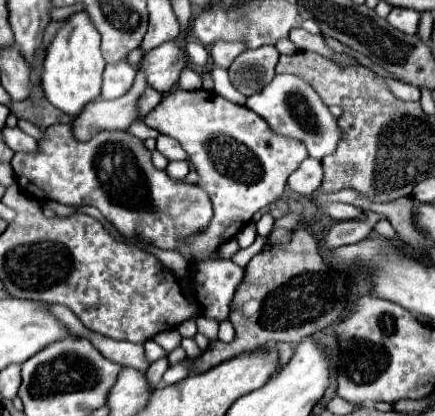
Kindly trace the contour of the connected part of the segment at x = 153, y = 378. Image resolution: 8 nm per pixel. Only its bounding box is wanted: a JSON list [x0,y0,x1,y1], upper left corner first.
[147,356,169,388]

